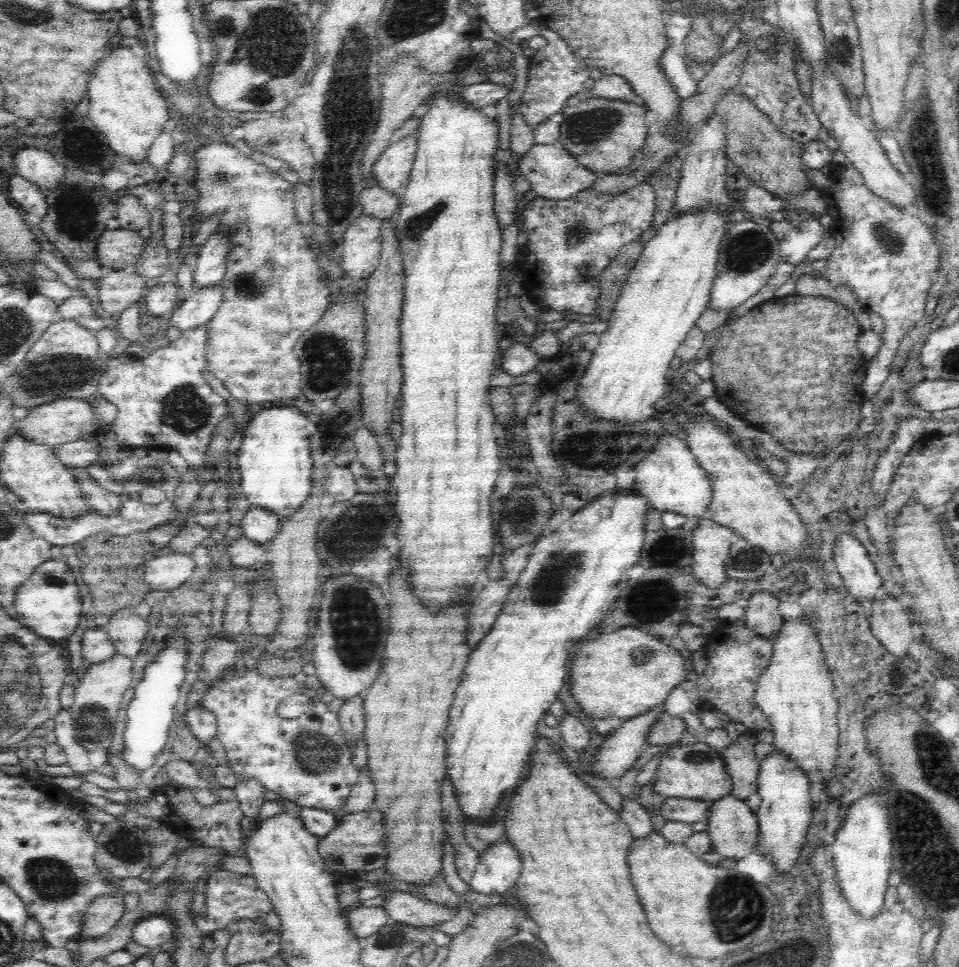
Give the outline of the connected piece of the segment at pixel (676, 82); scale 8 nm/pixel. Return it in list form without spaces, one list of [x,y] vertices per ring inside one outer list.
[[[669,45],[660,58],[660,65],[678,97],[688,99],[696,94],[697,82],[691,77],[687,62]]]

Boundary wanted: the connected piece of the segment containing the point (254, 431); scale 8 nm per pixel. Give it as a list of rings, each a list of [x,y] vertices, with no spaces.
[[[290,403],[264,408],[256,412],[244,428],[244,437],[237,454],[240,470],[237,489],[250,503],[241,519],[240,528],[246,538],[262,545],[269,543],[279,531],[280,521],[299,510],[312,487],[309,419]]]

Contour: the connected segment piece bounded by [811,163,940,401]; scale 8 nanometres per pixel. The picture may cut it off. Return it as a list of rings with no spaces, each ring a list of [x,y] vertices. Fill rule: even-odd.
[[[852,163],[841,165],[832,182],[831,188],[821,188],[820,191],[826,203],[826,212],[833,215],[834,224],[830,233],[836,241],[835,248],[827,258],[825,274],[813,271],[811,275],[828,279],[830,285],[848,286],[866,311],[877,312],[884,320],[884,330],[877,335],[880,348],[872,356],[861,386],[863,397],[874,401],[890,375],[904,336],[924,318],[940,253],[931,229],[917,217],[915,211],[898,207],[872,193]]]

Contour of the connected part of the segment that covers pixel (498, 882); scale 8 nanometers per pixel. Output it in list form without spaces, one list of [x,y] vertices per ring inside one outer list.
[[[502,840],[491,845],[479,856],[478,866],[470,886],[482,896],[504,896],[520,874],[520,856],[518,852]]]

